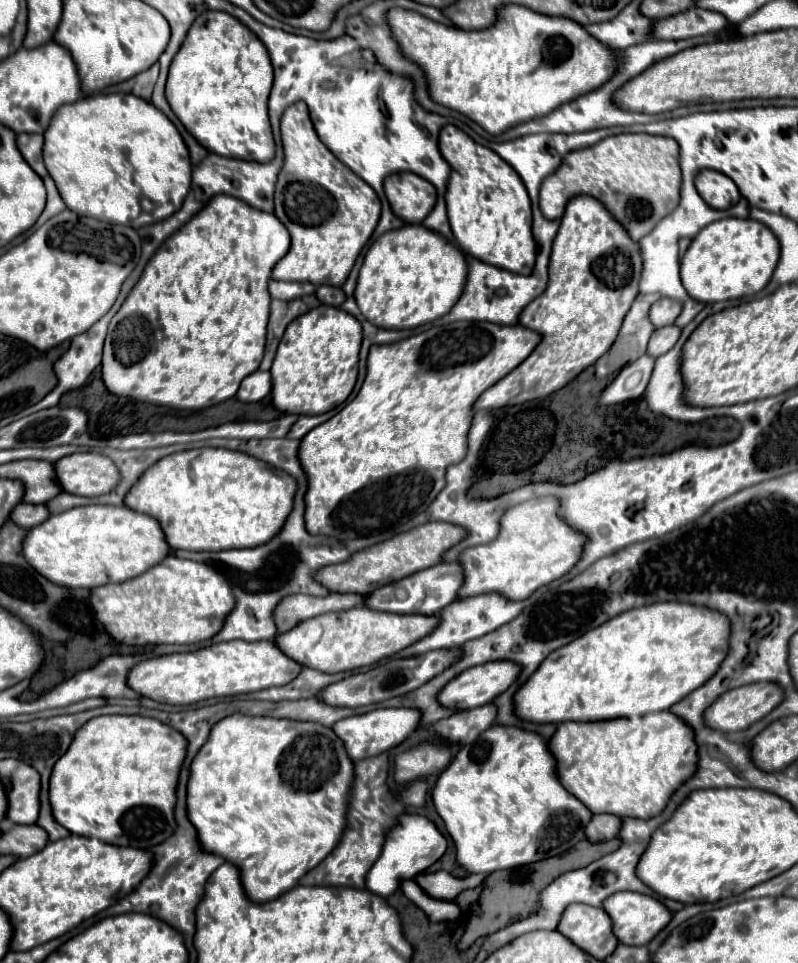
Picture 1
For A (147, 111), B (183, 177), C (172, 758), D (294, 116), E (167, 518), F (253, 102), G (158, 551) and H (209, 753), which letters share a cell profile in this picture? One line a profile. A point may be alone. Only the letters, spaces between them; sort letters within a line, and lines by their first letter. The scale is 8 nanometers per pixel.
A B
C
D
E
F
G
H

